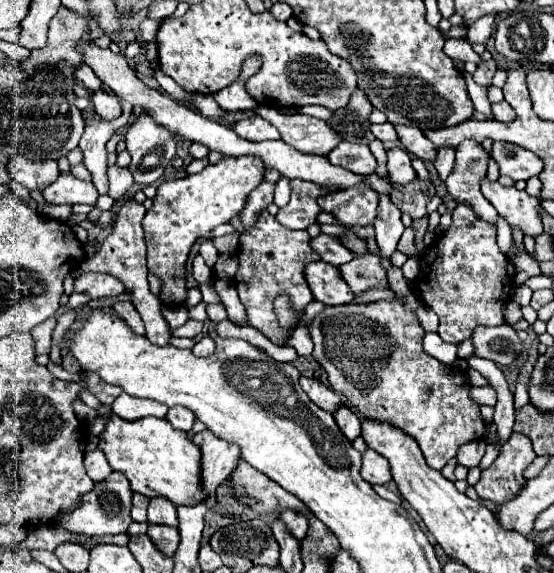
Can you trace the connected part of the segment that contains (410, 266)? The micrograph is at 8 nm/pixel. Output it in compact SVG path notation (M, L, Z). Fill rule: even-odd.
M409 257L401 269L405 278L412 282L420 274L420 262L416 258Z

